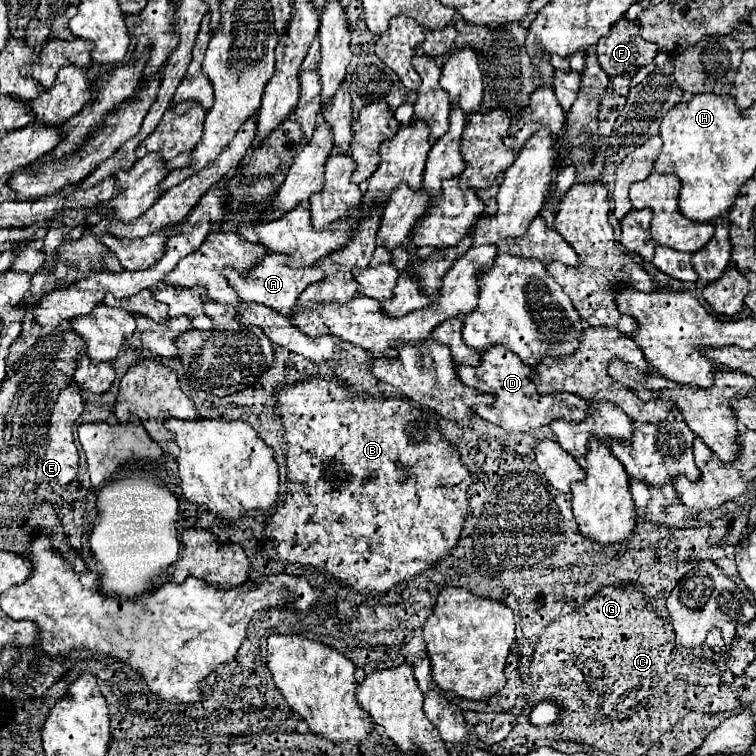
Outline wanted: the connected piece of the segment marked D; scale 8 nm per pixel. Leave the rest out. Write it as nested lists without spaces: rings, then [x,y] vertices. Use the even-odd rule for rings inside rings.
[[[495,344],[489,350],[481,352],[479,366],[460,365],[455,370],[461,382],[495,396],[493,404],[475,404],[473,412],[479,414],[483,420],[493,422],[493,424],[497,424],[509,432],[513,432],[513,430],[523,430],[523,432],[535,430],[535,428],[551,424],[551,420],[557,420],[557,418],[563,418],[567,422],[579,422],[587,416],[585,400],[581,400],[573,394],[555,392],[555,394],[543,394],[541,396],[535,388],[533,372],[529,370],[529,366],[523,364],[519,360],[519,356],[515,356],[515,352],[511,352],[503,344]]]

